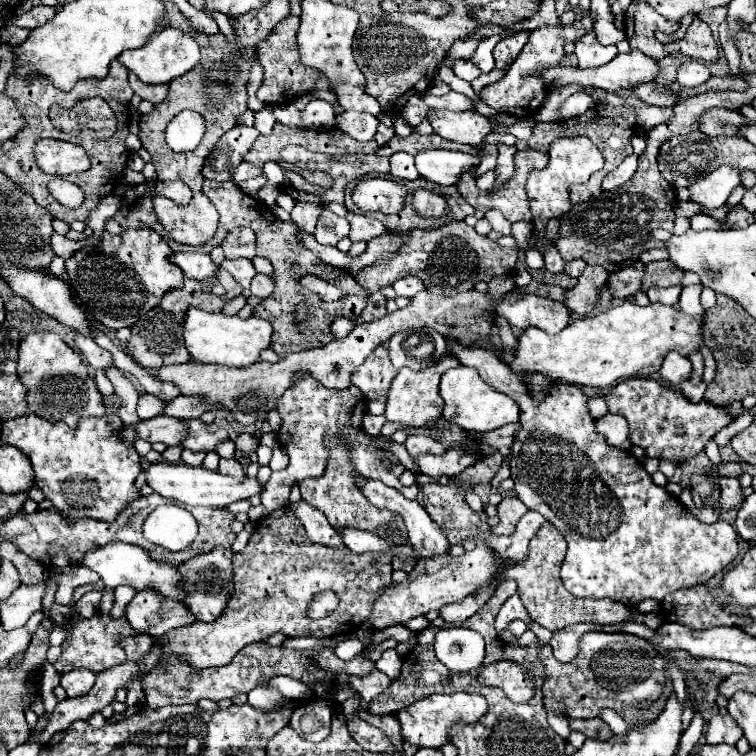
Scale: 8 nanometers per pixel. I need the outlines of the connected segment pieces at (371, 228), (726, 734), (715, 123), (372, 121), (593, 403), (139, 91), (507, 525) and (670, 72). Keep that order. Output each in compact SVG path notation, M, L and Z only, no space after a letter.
M348 213L346 215L348 223L350 223L350 239L352 241L370 241L378 235L386 233L386 227L382 221L372 219L368 215L356 215L356 213Z
M714 715L708 721L708 729L706 729L706 741L710 745L716 743L728 743L728 745L736 745L736 741L742 737L740 725L732 719L732 715Z
M710 111L700 131L706 135L736 135L736 123L740 123L738 111Z
M344 111L336 115L336 127L346 131L358 141L370 141L376 135L378 129L378 117L368 115L368 113L358 113L358 111Z
M592 397L592 399L588 399L588 409L590 409L590 415L594 419L600 419L602 415L608 413L608 407L606 407L604 397Z
M128 75L130 79L130 87L136 95L140 95L144 101L150 101L150 103L162 103L166 99L166 93L168 93L168 85L148 85L148 83L142 83L140 79L136 79L136 75Z
M504 497L497 506L497 514L500 515L500 523L492 527L494 535L508 535L514 531L518 519L528 511L528 507L524 507L524 503L520 503L520 499L516 497Z
M677 52L668 55L668 57L664 57L664 59L659 61L660 79L656 79L656 83L664 83L664 85L672 83L676 79L676 69L688 60L690 58Z

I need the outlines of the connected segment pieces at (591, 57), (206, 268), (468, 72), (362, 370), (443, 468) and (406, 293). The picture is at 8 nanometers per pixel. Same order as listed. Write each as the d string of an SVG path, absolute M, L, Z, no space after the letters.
M590 31L584 37L576 41L576 57L578 57L578 67L580 69L590 69L590 67L600 67L616 57L616 47L614 45L600 45L596 41L596 35Z
M176 251L170 255L170 261L182 269L184 277L196 281L206 281L214 277L218 271L218 265L214 265L210 255L202 251L186 251L186 253Z
M460 61L460 63L454 63L452 71L464 79L464 81L474 81L478 75L480 75L480 69L476 65L472 65L470 61Z
M380 345L360 367L356 367L356 371L352 373L352 385L358 387L368 399L386 397L396 373L398 371L390 361L386 345Z
M456 447L456 451L446 451L442 455L424 453L424 455L418 455L418 457L412 457L412 461L414 461L418 473L428 475L432 479L438 479L442 475L452 477L452 475L462 473L476 459L474 459L474 455L464 453L464 451L460 451L460 447Z
M408 275L408 277L398 279L392 287L394 287L394 289L396 289L396 293L400 293L402 297L410 297L410 299L412 299L418 291L422 291L422 289L424 289L424 283L422 283L420 279L416 279L414 275Z

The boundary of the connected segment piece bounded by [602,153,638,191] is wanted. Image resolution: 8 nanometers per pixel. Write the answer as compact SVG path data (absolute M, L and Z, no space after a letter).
M632 153L632 155L628 155L628 157L604 179L602 189L604 189L604 191L610 191L610 189L614 189L614 187L624 185L624 183L634 175L636 167L638 167L638 155Z

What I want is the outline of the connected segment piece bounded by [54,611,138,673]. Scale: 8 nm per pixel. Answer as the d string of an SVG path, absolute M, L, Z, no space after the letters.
M96 613L92 619L84 619L72 625L72 631L68 633L66 641L62 643L62 655L56 659L54 667L58 673L68 673L72 669L90 669L94 673L104 671L108 667L114 667L116 663L124 663L125 651L118 645L118 633L124 635L136 635L138 631L132 631L132 627L126 623L126 619L114 621L110 615Z

